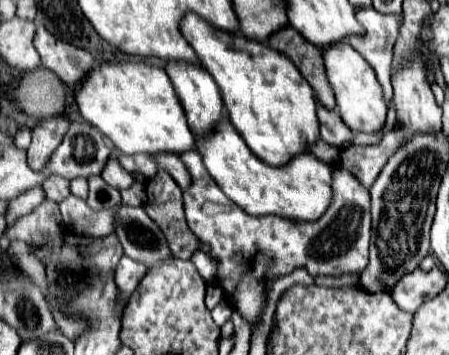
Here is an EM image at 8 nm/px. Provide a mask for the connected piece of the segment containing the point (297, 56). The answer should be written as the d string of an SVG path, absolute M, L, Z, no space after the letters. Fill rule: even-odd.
M283 27L279 31L275 31L269 41L267 41L273 49L283 51L301 71L301 75L309 81L309 85L313 87L317 101L321 101L327 109L335 107L335 97L333 97L333 89L325 77L325 69L323 69L323 61L321 61L321 53L319 47L307 43L307 39L303 39L303 35L299 35L299 31L295 31L293 27Z

